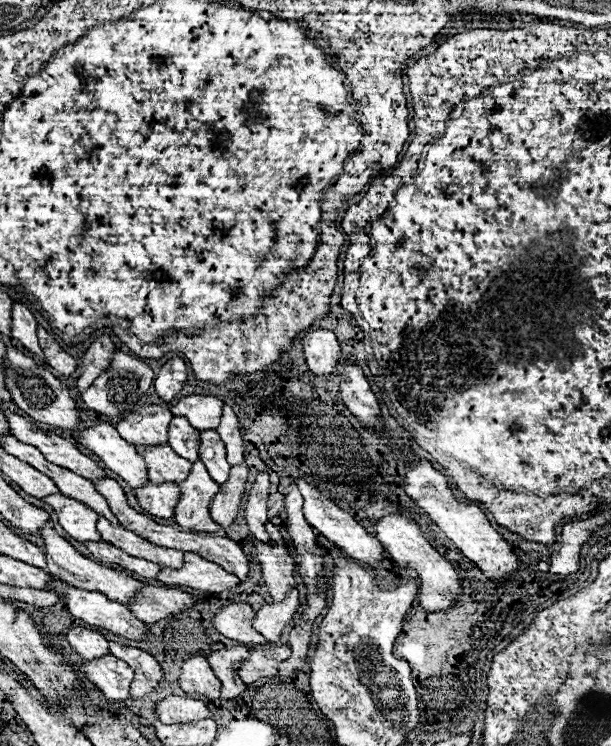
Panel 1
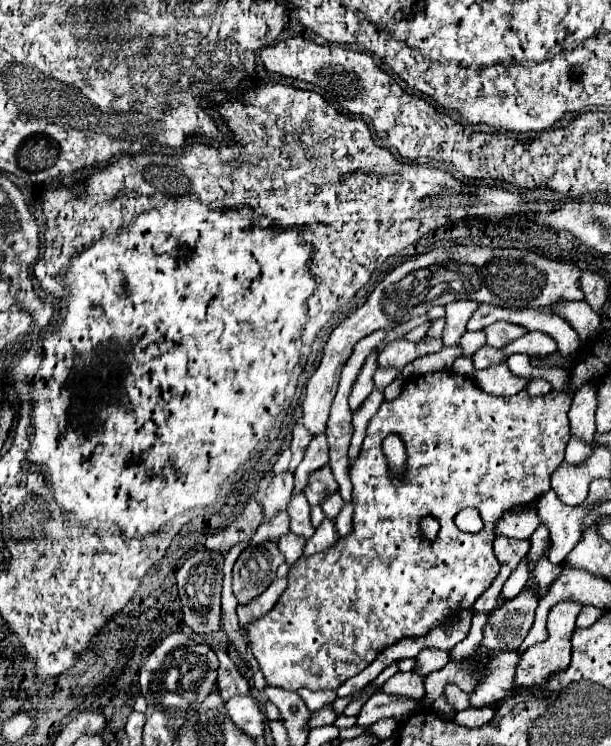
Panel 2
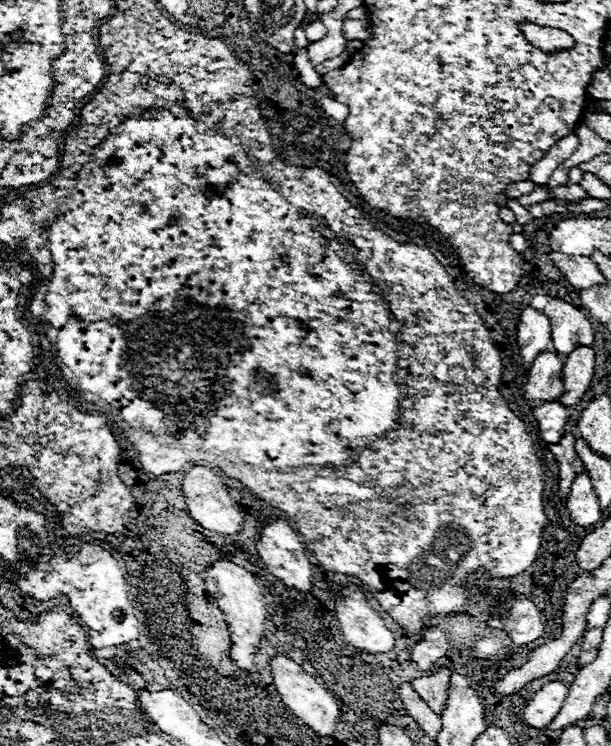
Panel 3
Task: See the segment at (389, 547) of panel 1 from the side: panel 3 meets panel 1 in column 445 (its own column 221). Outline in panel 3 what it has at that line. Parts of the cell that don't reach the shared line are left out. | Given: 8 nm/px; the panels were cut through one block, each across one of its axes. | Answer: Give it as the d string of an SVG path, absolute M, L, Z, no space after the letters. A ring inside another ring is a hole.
M216 560L210 568L206 568L202 572L204 578L204 588L206 592L216 600L218 608L224 612L226 616L226 624L228 630L232 632L232 660L242 668L242 670L256 670L260 672L260 668L252 662L252 654L256 652L256 644L260 640L260 634L264 632L264 618L266 618L266 608L264 608L264 596L256 584L256 578L244 570L242 566L230 562L230 560Z

